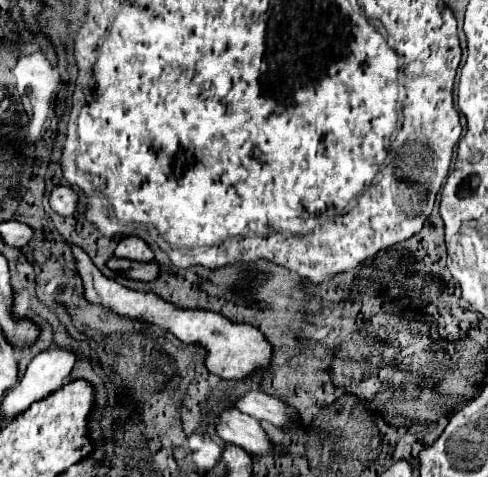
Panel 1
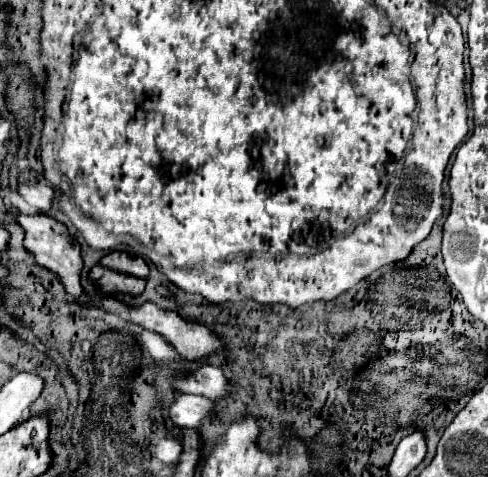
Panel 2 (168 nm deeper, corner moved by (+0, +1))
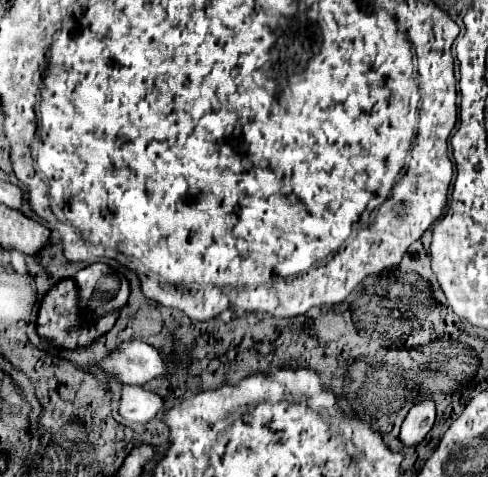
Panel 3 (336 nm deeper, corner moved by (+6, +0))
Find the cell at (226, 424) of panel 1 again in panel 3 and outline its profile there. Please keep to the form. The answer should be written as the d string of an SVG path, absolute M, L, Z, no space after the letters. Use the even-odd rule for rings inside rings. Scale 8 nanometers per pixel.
M123 385L119 399L119 415L131 423L147 423L163 411L163 399L143 387Z

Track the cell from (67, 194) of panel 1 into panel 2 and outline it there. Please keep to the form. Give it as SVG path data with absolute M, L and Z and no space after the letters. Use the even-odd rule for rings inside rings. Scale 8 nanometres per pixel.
M19 184L17 192L39 212L49 212L53 198L55 198L55 190L47 184Z

